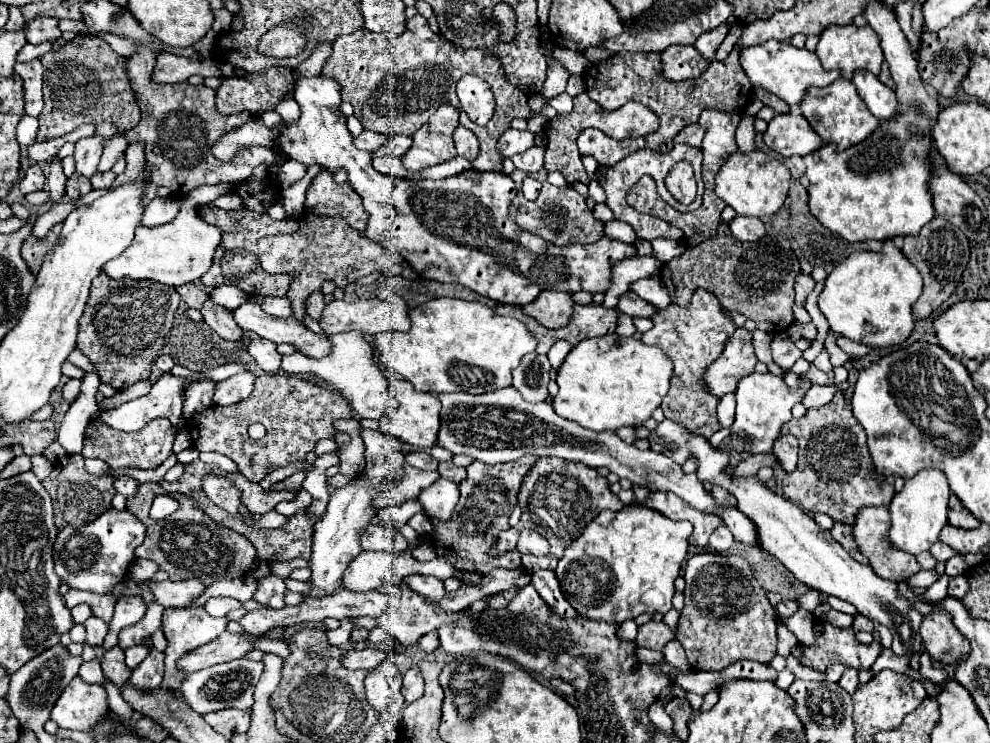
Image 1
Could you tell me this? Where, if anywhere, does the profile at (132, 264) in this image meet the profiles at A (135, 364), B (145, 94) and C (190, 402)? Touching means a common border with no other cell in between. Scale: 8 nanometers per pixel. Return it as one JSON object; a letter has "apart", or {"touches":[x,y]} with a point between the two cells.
{"A":{"touches":[137,280]},"B":{"touches":[206,184]},"C":"apart"}

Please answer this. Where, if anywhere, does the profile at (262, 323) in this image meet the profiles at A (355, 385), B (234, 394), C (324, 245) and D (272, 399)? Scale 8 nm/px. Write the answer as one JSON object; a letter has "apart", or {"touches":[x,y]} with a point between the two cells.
{"A":{"touches":[319,358]},"B":"apart","C":{"touches":[297,319]},"D":"apart"}

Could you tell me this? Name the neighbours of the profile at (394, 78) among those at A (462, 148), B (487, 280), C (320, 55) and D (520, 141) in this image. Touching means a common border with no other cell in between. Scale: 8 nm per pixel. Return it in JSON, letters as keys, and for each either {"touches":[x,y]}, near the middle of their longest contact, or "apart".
{"A":{"touches":[475,137]},"B":{"touches":[335,81]},"C":{"touches":[327,58]},"D":{"touches":[496,143]}}

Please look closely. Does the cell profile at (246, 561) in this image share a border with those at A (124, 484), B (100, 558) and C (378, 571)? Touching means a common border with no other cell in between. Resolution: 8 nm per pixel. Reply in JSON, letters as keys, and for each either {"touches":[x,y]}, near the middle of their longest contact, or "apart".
{"A":{"touches":[134,493]},"B":{"touches":[146,529]},"C":"apart"}

